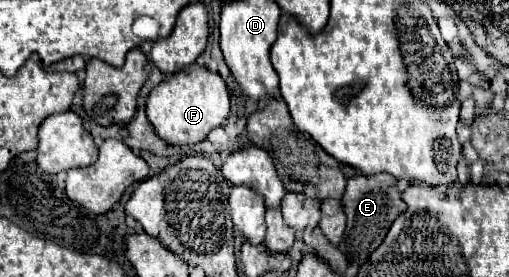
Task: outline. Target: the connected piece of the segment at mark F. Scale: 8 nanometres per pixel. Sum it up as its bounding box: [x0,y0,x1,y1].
[147,64,229,146]

